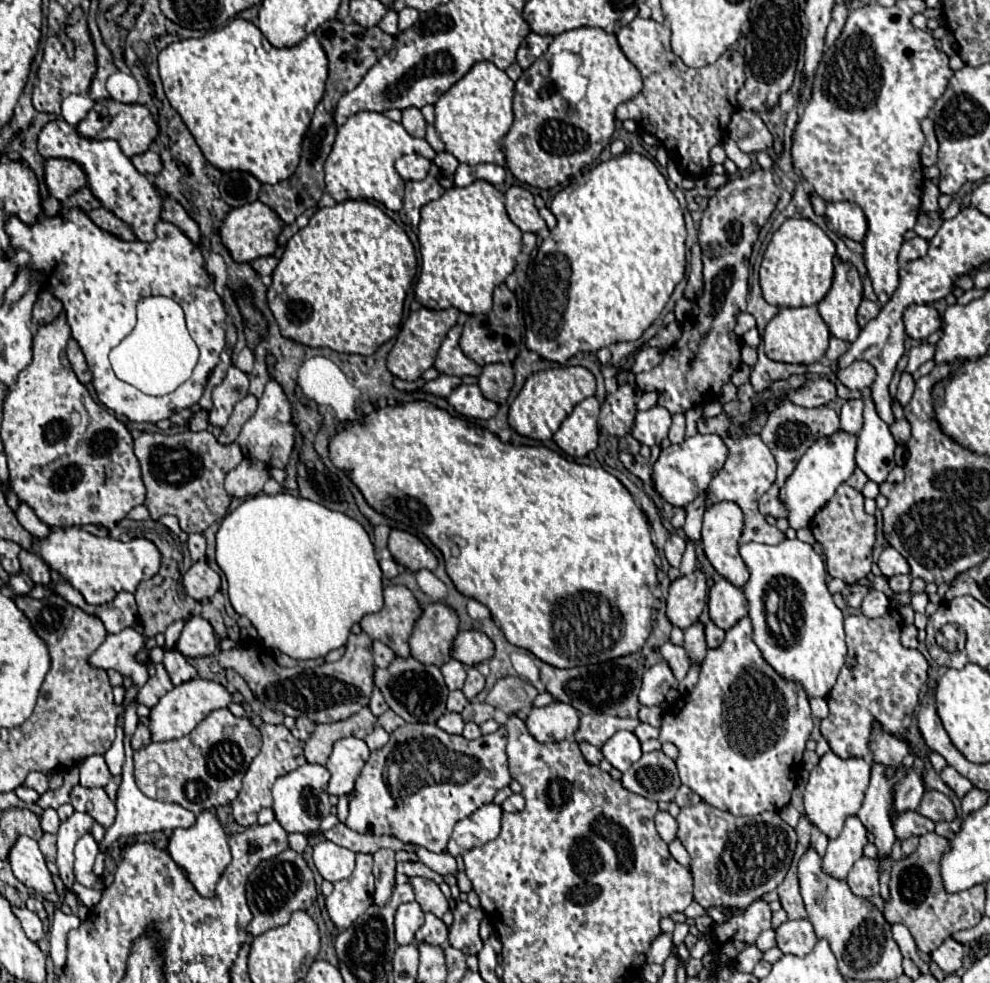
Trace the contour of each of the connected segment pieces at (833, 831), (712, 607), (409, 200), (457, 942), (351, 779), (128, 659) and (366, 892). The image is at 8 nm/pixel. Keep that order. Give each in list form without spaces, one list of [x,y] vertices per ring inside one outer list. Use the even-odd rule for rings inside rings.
[[[827,752],[821,756],[819,764],[811,770],[809,782],[805,788],[803,804],[805,804],[805,814],[807,818],[817,824],[817,828],[827,834],[827,838],[837,838],[839,830],[843,828],[843,822],[847,816],[857,814],[863,794],[869,786],[869,776],[871,776],[871,764],[863,758],[839,758],[835,752]]]
[[[727,580],[713,584],[713,588],[709,590],[709,616],[719,628],[729,630],[739,618],[747,616],[747,612],[747,598],[737,586]]]
[[[433,164],[427,178],[417,180],[417,182],[405,182],[405,198],[403,198],[403,208],[399,210],[399,218],[405,226],[417,226],[419,222],[419,210],[431,202],[443,196],[447,190],[439,184],[437,180],[439,168]]]
[[[459,902],[455,912],[455,920],[449,928],[449,944],[463,954],[477,956],[481,950],[483,942],[479,936],[479,924],[483,920],[483,910],[481,908],[471,908],[467,902]]]
[[[359,738],[337,740],[333,746],[333,752],[325,764],[325,768],[331,772],[327,792],[335,794],[335,796],[343,796],[343,794],[351,792],[367,758],[369,758],[369,748],[363,740],[359,740]]]
[[[125,628],[119,634],[107,634],[105,642],[95,650],[95,654],[89,658],[91,666],[103,668],[103,670],[117,670],[123,676],[131,676],[137,686],[143,686],[147,682],[147,668],[139,662],[135,662],[135,652],[143,646],[143,636],[133,630]]]
[[[357,854],[357,866],[355,866],[353,874],[349,878],[333,884],[335,886],[333,892],[327,896],[327,912],[339,930],[349,928],[373,904],[373,872],[371,872],[371,868],[373,868],[373,856]]]

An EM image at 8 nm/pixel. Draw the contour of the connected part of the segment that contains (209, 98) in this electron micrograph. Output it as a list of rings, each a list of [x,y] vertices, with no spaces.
[[[235,18],[231,20],[225,28],[211,32],[199,40],[181,40],[181,42],[173,42],[171,46],[167,46],[165,50],[161,50],[159,54],[159,74],[163,80],[163,88],[165,94],[171,102],[171,106],[179,112],[181,120],[185,122],[185,126],[189,128],[189,132],[193,134],[193,138],[197,140],[203,156],[221,172],[233,172],[233,170],[241,170],[241,172],[249,172],[253,174],[261,184],[277,184],[281,180],[289,180],[299,164],[299,156],[301,156],[301,144],[303,144],[303,134],[307,132],[309,124],[311,124],[311,116],[315,112],[315,106],[319,104],[319,100],[325,94],[325,80],[327,80],[327,58],[325,52],[319,44],[319,40],[311,34],[311,38],[305,38],[299,46],[293,48],[275,48],[269,44],[269,40],[261,34],[261,30],[257,26],[253,26],[247,20]]]

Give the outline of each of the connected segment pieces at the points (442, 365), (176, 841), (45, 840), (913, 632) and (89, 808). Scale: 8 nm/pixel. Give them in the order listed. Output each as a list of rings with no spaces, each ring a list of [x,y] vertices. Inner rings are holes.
[[[457,324],[447,332],[447,338],[443,340],[443,344],[439,348],[435,368],[441,374],[447,374],[447,376],[459,376],[459,378],[463,378],[463,376],[479,376],[481,366],[475,364],[473,360],[469,360],[461,352],[459,338],[461,338],[461,326]]]
[[[203,810],[191,828],[175,828],[167,850],[169,850],[171,858],[179,866],[185,868],[187,876],[191,878],[195,890],[199,890],[201,896],[213,894],[215,882],[219,880],[219,876],[223,874],[223,870],[231,862],[231,850],[227,844],[227,834],[225,834],[225,830],[223,830],[223,826],[221,826],[221,822],[213,810]]]
[[[43,834],[39,840],[39,848],[47,862],[55,862],[55,836],[53,834]]]
[[[913,624],[903,626],[901,642],[903,642],[903,646],[907,646],[907,648],[917,648],[917,628],[915,628]]]
[[[75,786],[71,792],[71,804],[75,810],[91,814],[105,828],[109,828],[115,820],[115,802],[107,796],[105,788]]]

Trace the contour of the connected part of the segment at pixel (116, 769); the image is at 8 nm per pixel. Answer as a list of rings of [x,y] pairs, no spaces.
[[[119,718],[119,738],[115,738],[115,746],[111,746],[111,750],[105,752],[105,762],[107,762],[109,772],[113,776],[121,774],[123,760],[125,760],[125,756],[123,756],[123,730],[121,730],[121,726],[123,726],[123,718]]]

